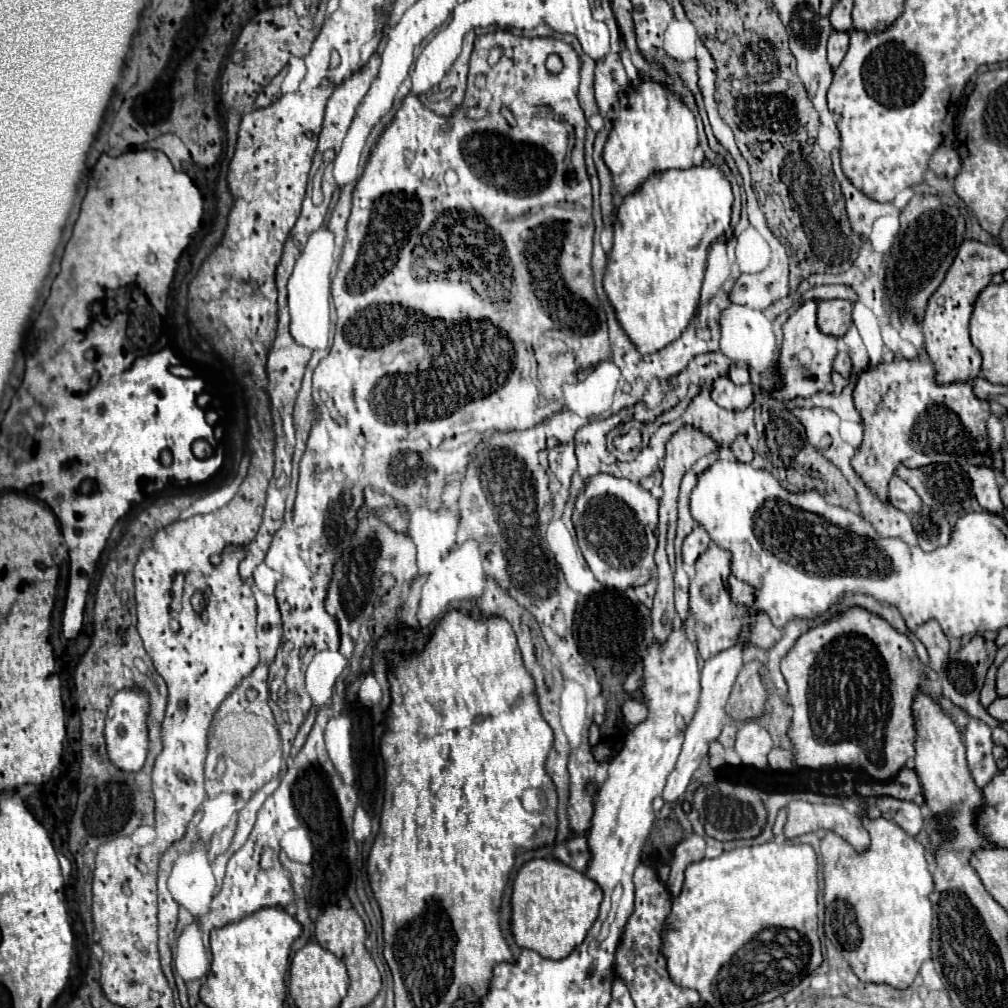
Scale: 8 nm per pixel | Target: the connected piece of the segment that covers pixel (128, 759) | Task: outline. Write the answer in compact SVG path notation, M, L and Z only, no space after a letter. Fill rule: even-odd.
M122 689L114 699L112 705L108 709L108 717L106 717L106 729L104 729L104 737L106 737L106 749L108 749L108 757L112 761L112 765L120 771L140 771L146 759L146 751L148 751L148 731L146 731L146 713L148 713L148 699L142 691L136 689Z

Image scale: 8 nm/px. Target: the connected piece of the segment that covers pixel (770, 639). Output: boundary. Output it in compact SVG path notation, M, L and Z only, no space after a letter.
M752 615L752 619L756 619L756 631L752 631L750 645L770 649L772 643L776 643L782 637L782 631L774 627L766 615Z

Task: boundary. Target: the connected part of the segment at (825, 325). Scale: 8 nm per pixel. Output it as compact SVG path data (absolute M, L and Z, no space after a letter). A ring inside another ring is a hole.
M846 299L818 301L816 325L824 335L842 337L848 331L848 327L852 325L850 313L852 313L852 303L848 303Z

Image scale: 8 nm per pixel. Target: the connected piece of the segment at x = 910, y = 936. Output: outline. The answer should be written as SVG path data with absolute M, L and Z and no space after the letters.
M860 809L862 823L870 833L870 845L864 851L856 851L840 835L828 831L822 837L822 865L824 865L824 903L826 903L826 937L836 945L852 971L860 981L886 983L896 989L908 987L924 961L930 959L932 937L932 903L928 895L934 889L932 875L926 863L926 851L922 843L912 839L894 821L876 817L870 819L866 809Z

